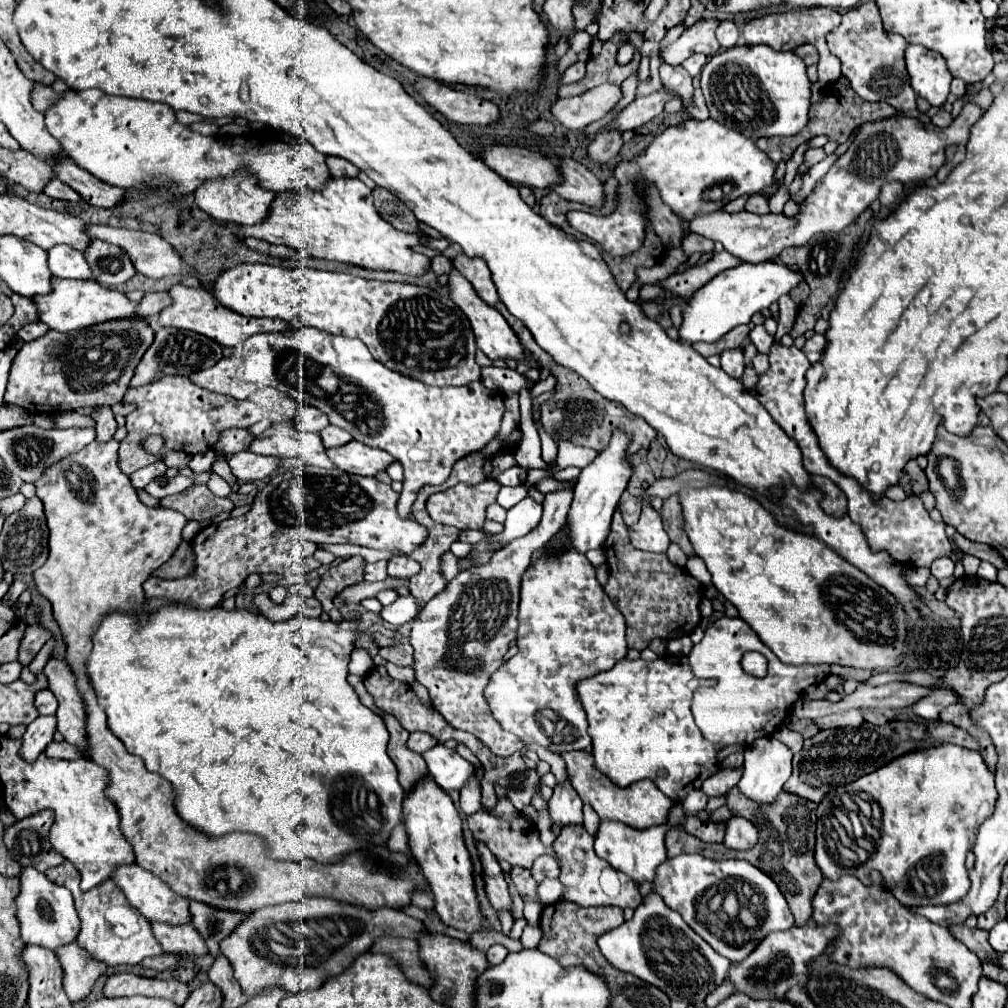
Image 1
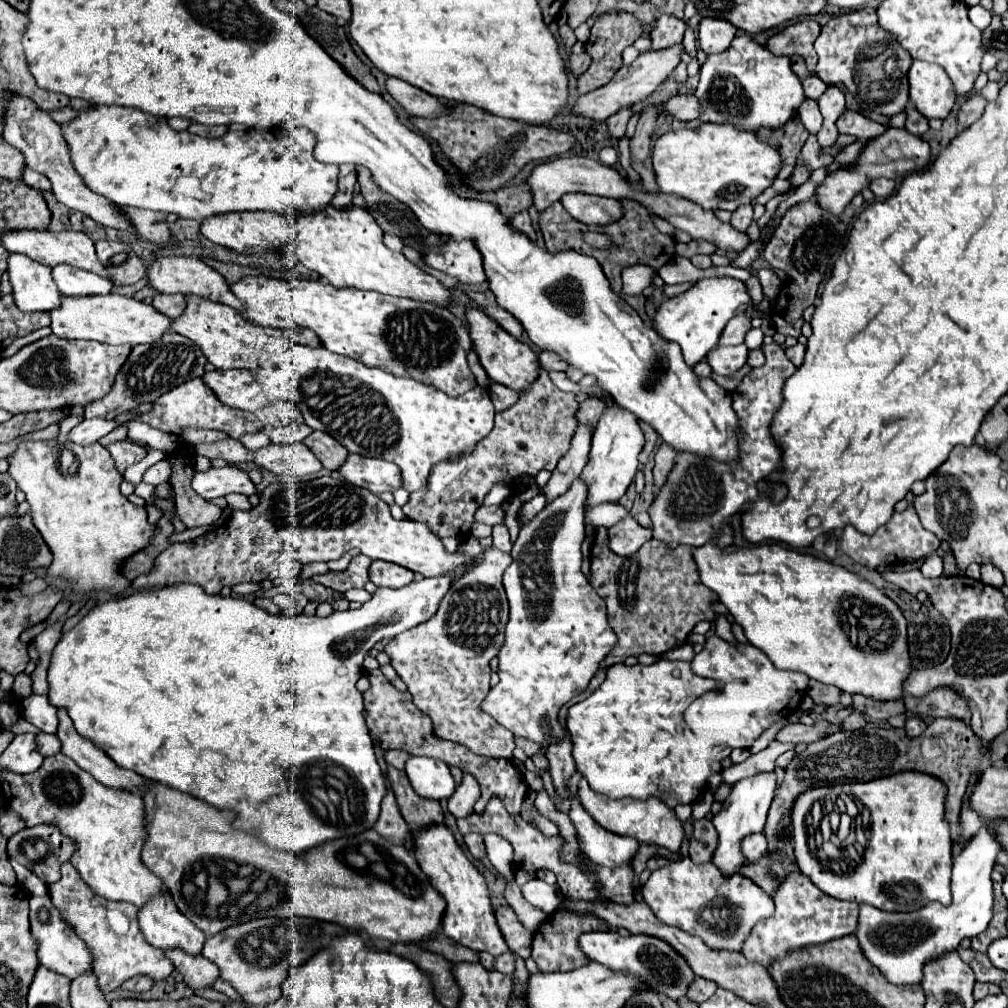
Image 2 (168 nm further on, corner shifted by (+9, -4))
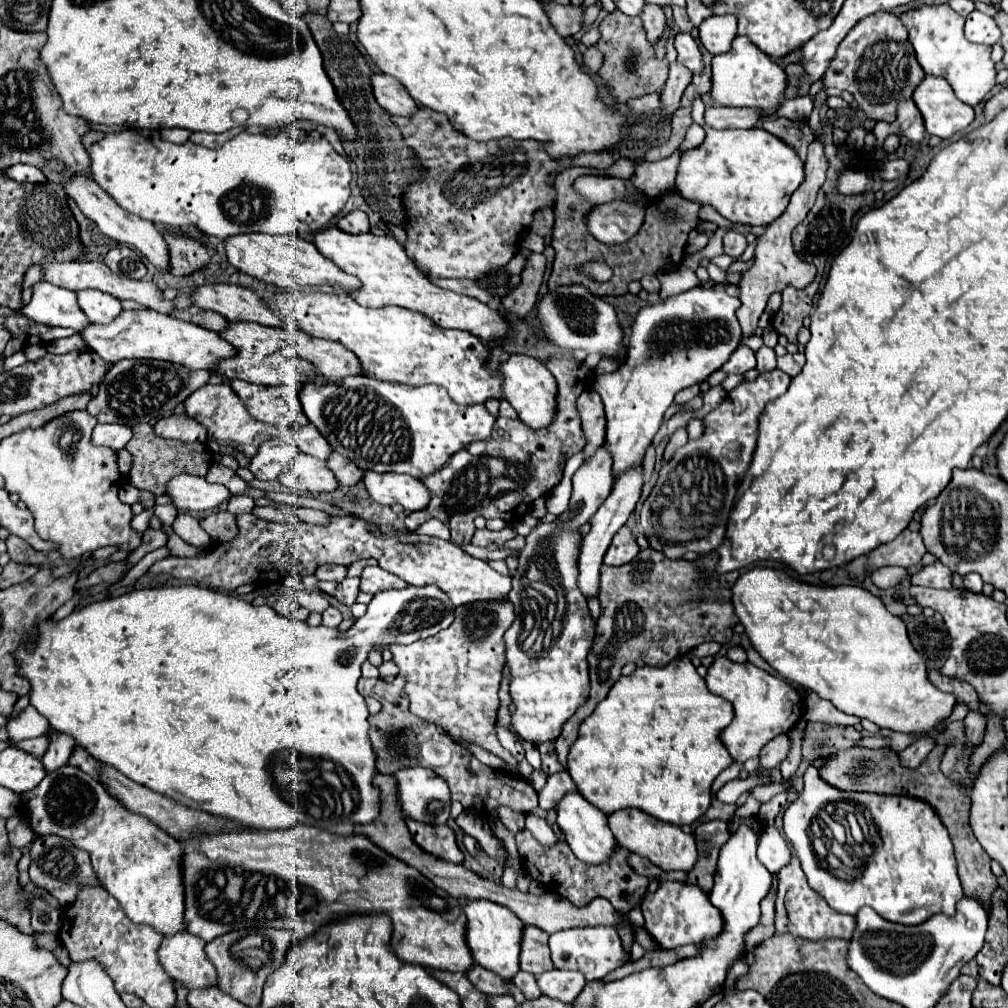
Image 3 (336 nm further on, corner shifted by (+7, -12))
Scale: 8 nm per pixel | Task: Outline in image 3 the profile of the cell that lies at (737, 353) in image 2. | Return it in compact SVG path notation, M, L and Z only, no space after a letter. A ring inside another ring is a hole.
M741 345L737 347L737 351L731 353L731 357L721 365L721 371L731 375L731 373L737 373L737 375L743 375L745 371L753 369L755 367L755 353L747 347L747 345Z

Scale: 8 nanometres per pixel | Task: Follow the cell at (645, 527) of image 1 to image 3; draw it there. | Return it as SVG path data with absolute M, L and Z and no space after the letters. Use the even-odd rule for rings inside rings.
M621 527L615 533L615 537L613 537L603 561L605 561L605 565L625 565L631 559L635 559L637 553L639 553L637 539L629 531L629 527Z

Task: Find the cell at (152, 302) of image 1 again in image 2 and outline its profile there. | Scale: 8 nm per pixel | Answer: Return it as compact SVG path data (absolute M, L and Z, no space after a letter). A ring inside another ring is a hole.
M159 293L159 295L153 299L153 307L155 307L157 311L161 311L163 315L171 317L171 319L177 319L177 317L183 315L187 303L185 303L185 297L183 297L183 295L161 295L161 293Z

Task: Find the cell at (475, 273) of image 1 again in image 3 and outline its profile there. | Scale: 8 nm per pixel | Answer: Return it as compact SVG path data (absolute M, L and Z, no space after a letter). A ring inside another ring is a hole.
M419 107L413 117L393 117L399 129L403 131L405 143L415 149L419 163L427 169L425 177L407 187L405 191L405 207L409 215L407 225L407 257L417 265L417 269L429 279L481 279L487 271L495 271L503 267L519 249L519 237L529 227L533 213L555 199L555 189L547 187L549 173L563 171L571 165L583 167L609 167L613 165L613 157L607 151L599 153L581 153L575 157L553 159L543 143L539 141L517 141L517 139L495 139L495 141L473 141L471 137L457 131L447 115L431 111L427 107Z

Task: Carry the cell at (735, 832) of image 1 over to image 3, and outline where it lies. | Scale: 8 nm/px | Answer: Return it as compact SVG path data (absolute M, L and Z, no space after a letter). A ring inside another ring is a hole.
M763 827L759 835L759 849L757 849L757 859L771 871L777 873L779 867L791 859L791 851L787 847L787 841L779 835L779 831L771 827Z

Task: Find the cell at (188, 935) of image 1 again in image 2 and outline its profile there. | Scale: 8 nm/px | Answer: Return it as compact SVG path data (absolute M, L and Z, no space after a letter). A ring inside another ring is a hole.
M171 949L165 951L165 955L173 961L175 969L183 975L185 983L189 989L197 991L197 989L205 989L205 987L213 987L215 979L219 977L219 969L215 963L211 963L209 959L205 959L203 955L187 955L181 949Z

